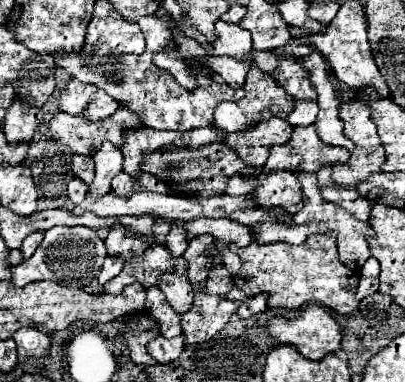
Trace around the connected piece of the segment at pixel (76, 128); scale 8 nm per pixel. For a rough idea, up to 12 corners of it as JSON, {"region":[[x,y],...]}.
{"region":[[58,112],[50,136],[74,154],[96,154],[104,140],[120,146],[124,132],[144,128],[138,114],[88,120]]}

